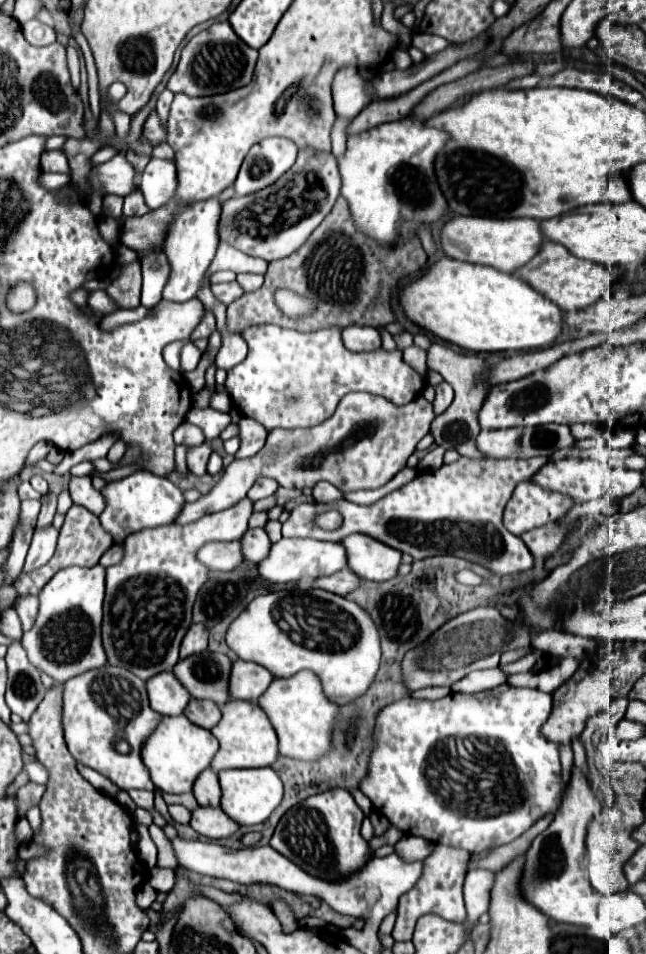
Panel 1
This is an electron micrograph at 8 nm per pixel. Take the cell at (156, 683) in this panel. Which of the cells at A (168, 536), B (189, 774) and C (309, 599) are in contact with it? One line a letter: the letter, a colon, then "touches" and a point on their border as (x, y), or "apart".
A: touches (158, 673)
B: touches (172, 715)
C: apart

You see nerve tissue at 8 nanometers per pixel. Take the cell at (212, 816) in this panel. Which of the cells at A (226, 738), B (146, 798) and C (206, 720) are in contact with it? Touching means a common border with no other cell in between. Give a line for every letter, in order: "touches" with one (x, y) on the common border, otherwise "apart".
A: apart
B: apart
C: apart

